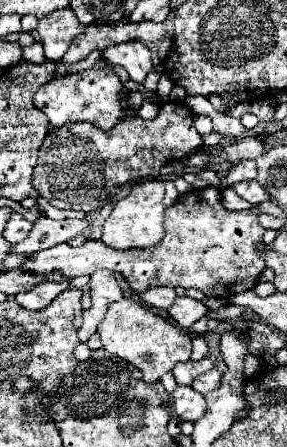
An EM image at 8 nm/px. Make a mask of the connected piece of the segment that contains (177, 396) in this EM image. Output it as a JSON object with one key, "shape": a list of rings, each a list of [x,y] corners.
{"shape":[[[178,385],[176,391],[172,393],[172,405],[174,405],[176,415],[182,421],[192,421],[194,423],[204,415],[206,399],[204,399],[204,395],[196,393],[192,387]]]}

